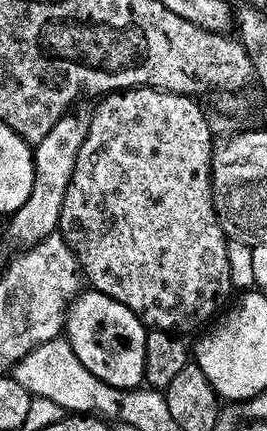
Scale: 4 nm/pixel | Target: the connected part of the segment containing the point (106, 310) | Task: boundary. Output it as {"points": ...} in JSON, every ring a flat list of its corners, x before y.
{"points":[[86,290,73,300,69,308,67,341,73,347,75,357,79,357,99,381,115,389,135,391,145,383,148,336,149,331,135,312,98,291]]}

